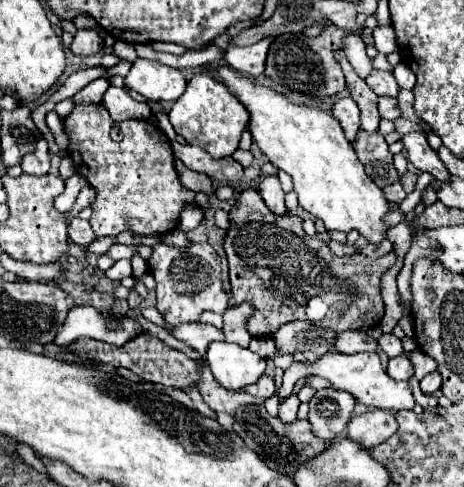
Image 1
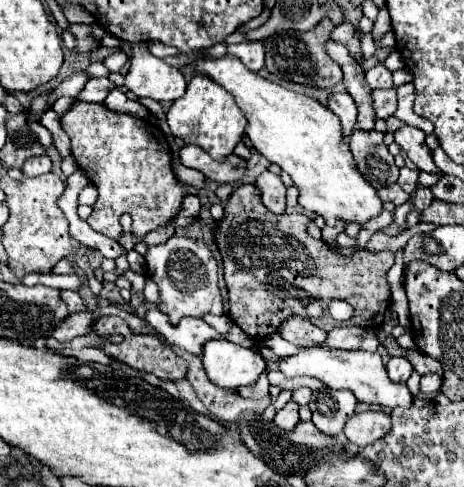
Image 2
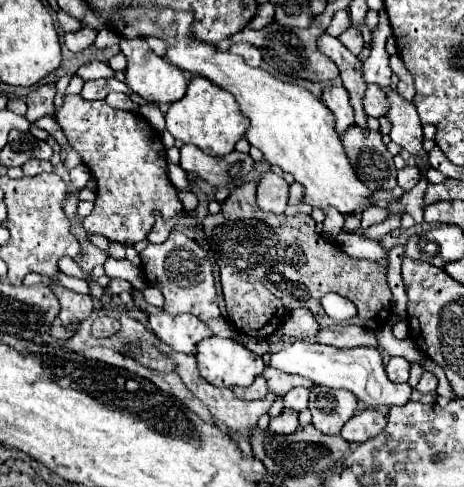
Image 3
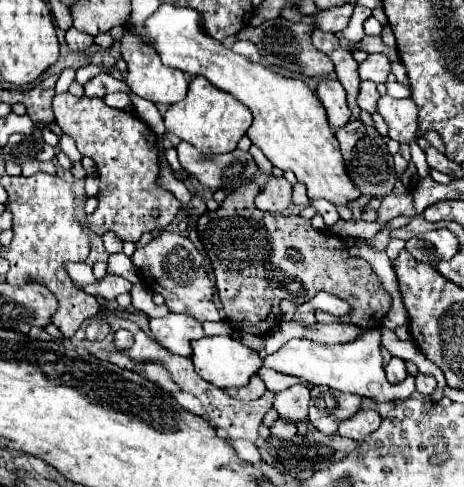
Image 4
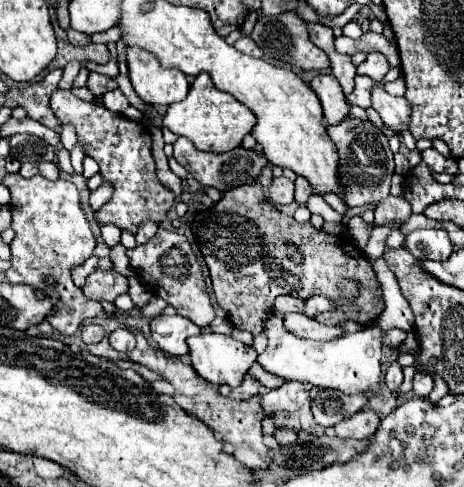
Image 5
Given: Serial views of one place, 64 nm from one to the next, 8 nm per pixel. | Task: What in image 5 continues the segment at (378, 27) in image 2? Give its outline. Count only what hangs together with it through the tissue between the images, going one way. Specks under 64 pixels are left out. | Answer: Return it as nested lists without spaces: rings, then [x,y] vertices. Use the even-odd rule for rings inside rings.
[[[378,52],[368,54],[368,58],[358,66],[358,74],[368,76],[372,80],[382,80],[388,70],[390,70],[390,64],[388,64],[386,56],[382,56]]]

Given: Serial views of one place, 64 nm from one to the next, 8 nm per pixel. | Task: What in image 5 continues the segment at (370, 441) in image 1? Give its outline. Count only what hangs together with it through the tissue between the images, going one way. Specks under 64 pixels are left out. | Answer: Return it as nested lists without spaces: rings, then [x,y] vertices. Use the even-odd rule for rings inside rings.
[[[360,410],[350,418],[344,418],[334,426],[334,434],[340,438],[370,438],[380,424],[380,418],[372,410]]]

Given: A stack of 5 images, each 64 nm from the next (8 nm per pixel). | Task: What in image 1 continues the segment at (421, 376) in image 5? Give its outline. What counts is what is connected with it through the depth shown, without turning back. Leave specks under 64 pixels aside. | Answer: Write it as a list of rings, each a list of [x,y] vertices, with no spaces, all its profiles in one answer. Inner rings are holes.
[[[434,370],[432,374],[428,374],[420,380],[420,388],[424,394],[434,394],[440,390],[440,386],[442,386],[442,376],[438,370]]]

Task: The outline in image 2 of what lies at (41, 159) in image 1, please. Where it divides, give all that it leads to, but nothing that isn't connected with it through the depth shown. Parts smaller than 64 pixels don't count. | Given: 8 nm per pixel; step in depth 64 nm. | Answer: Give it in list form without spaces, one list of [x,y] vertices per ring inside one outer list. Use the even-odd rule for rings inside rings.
[[[29,122],[29,128],[36,134],[38,141],[45,147],[52,145],[52,136],[50,132],[39,122]],[[46,154],[42,156],[34,156],[34,158],[28,158],[22,166],[22,172],[26,176],[40,176],[40,174],[46,174],[50,172],[50,158]]]

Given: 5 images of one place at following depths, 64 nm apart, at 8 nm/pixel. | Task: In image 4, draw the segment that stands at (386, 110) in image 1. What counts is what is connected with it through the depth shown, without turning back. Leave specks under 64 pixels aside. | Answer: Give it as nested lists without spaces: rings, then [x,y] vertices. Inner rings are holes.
[[[364,80],[362,86],[360,86],[360,94],[358,94],[358,106],[362,110],[366,110],[368,114],[374,114],[378,100],[380,100],[380,94],[376,90],[376,84]]]

